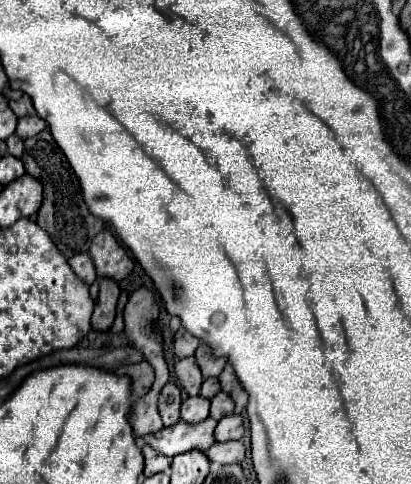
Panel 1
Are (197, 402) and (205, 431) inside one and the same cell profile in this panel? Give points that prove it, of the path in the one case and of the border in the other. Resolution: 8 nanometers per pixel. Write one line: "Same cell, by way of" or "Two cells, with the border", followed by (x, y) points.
Two cells, with the border (180, 420), (188, 421), (192, 424), (199, 424), (201, 421), (207, 420), (210, 416)

